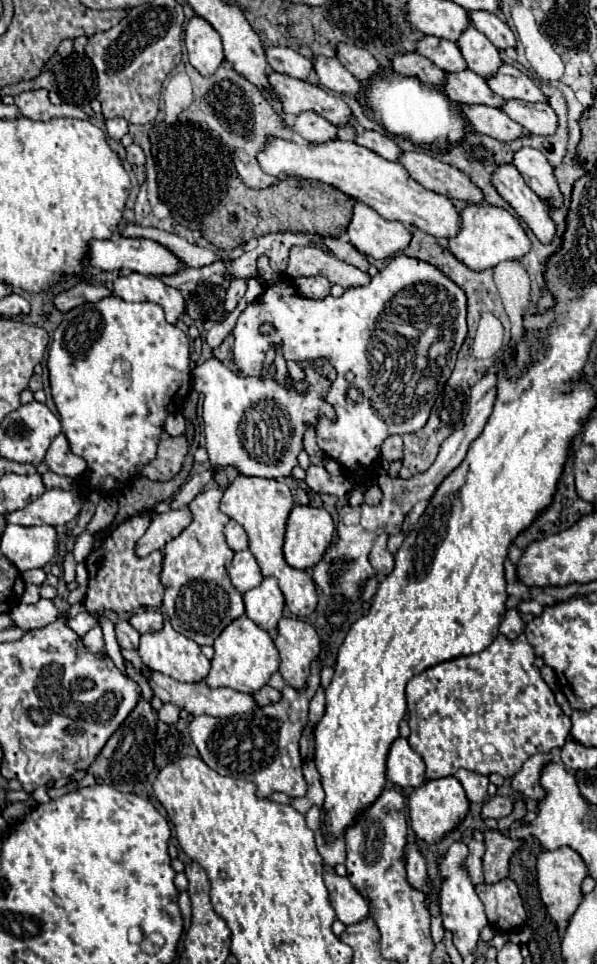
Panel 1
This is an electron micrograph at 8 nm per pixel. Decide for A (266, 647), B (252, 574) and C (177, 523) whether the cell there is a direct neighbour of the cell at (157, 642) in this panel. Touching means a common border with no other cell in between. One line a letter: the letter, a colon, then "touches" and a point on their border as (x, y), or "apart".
A: touches (209, 670)
B: apart
C: apart

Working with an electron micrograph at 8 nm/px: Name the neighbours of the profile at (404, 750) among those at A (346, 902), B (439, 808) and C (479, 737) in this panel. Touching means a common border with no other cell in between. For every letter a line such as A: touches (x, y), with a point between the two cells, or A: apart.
A: apart
B: touches (417, 786)
C: touches (419, 755)

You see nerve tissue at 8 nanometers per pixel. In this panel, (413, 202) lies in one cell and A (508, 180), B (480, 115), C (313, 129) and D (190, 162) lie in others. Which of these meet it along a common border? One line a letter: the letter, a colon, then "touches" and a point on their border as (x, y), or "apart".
A: apart
B: apart
C: touches (321, 142)
D: touches (322, 182)

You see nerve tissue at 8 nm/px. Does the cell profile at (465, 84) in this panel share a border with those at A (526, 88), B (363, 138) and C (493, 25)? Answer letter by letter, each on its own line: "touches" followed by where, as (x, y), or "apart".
A: touches (492, 91)
B: apart
C: apart

